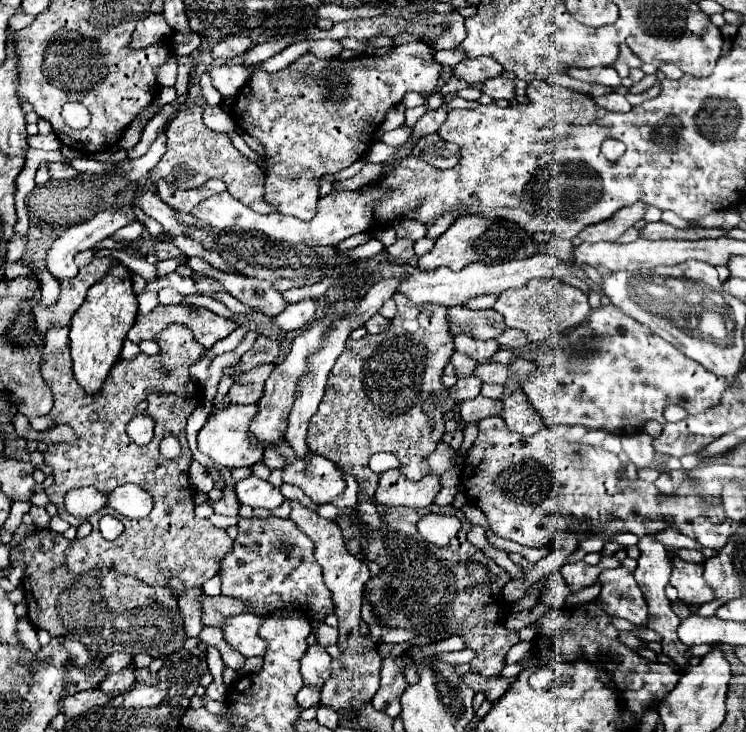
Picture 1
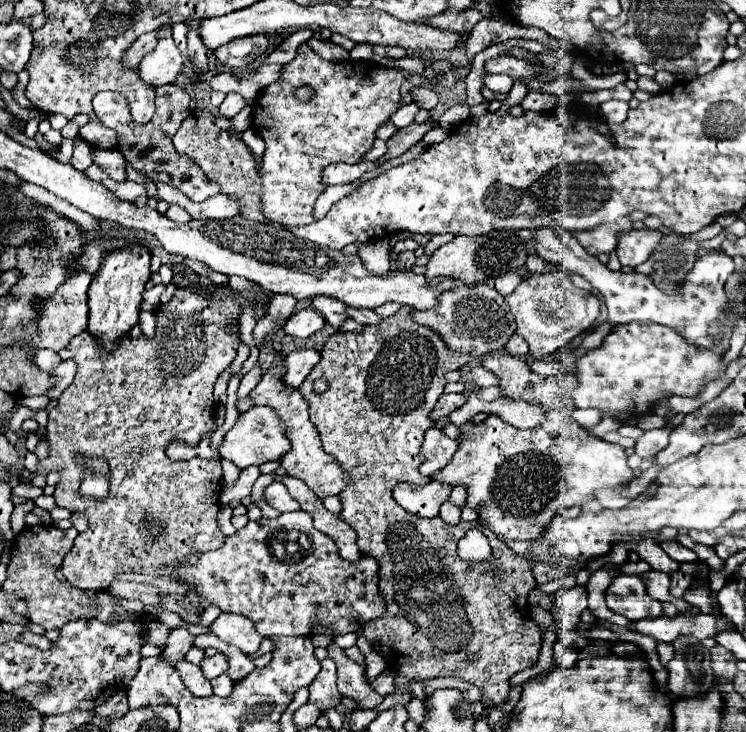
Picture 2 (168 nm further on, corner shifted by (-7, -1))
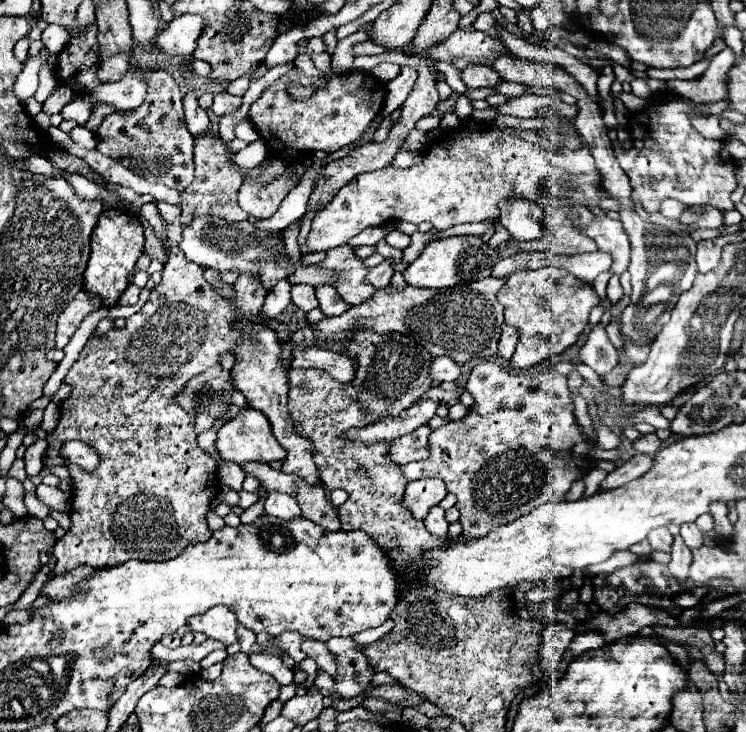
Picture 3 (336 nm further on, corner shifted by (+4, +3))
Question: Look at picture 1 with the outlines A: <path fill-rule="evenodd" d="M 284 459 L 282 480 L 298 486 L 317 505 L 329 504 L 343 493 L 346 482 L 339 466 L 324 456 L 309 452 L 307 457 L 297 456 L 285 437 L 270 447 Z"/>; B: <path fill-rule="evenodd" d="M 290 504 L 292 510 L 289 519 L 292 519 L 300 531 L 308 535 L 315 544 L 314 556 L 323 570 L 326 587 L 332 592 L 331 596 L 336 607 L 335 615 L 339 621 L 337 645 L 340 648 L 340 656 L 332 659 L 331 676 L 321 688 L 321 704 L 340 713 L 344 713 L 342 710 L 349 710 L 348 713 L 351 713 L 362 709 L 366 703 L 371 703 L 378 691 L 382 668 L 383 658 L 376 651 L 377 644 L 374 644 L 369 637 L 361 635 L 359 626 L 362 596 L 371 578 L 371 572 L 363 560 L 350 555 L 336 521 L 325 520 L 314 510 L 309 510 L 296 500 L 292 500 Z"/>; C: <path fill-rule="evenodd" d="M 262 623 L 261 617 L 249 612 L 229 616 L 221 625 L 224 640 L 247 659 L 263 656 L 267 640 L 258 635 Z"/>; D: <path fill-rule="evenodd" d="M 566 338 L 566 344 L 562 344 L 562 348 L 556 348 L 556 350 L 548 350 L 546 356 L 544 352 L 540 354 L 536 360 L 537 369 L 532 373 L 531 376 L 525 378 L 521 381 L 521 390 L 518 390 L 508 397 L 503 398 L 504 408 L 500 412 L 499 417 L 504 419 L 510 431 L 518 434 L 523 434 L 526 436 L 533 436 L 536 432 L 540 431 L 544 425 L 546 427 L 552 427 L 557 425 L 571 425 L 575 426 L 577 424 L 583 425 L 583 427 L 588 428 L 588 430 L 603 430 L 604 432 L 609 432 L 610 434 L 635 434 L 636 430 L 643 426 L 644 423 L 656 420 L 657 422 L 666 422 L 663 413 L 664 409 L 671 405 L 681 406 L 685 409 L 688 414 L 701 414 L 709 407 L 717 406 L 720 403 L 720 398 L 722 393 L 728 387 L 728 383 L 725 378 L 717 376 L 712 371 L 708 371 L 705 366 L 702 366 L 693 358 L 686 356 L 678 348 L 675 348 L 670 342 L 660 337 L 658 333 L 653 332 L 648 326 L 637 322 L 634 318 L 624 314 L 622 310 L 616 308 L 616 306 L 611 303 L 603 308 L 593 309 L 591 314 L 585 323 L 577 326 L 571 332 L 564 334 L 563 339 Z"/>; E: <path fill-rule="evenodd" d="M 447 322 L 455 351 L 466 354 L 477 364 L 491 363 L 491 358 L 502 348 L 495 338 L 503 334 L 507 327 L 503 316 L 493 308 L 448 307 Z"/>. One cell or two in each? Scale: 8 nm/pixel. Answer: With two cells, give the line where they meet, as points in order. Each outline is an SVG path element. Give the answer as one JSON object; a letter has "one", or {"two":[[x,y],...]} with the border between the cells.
{"A":"one","B":"one","C":"one","D":{"two":[[522,390],[522,393],[536,410],[544,424]]},"E":{"two":[[453,337],[463,332],[478,339],[494,339]]}}

